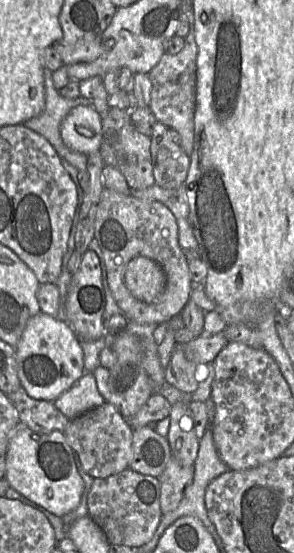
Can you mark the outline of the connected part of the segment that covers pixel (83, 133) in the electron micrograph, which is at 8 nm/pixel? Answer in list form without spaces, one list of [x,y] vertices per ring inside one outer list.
[[[92,106],[73,107],[62,120],[60,134],[64,144],[73,151],[89,155],[100,151],[101,117]]]

